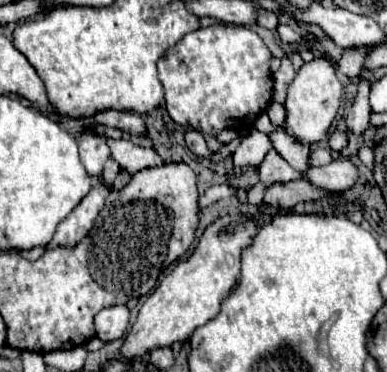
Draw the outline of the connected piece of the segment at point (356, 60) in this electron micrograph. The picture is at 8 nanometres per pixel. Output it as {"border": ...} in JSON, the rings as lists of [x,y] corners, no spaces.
{"border":[[[347,49],[345,55],[343,55],[343,59],[337,63],[339,71],[341,71],[343,75],[351,77],[351,79],[353,79],[353,77],[361,77],[361,73],[363,73],[363,57],[365,57],[367,53],[369,53],[367,49],[359,49],[359,51]]]}

